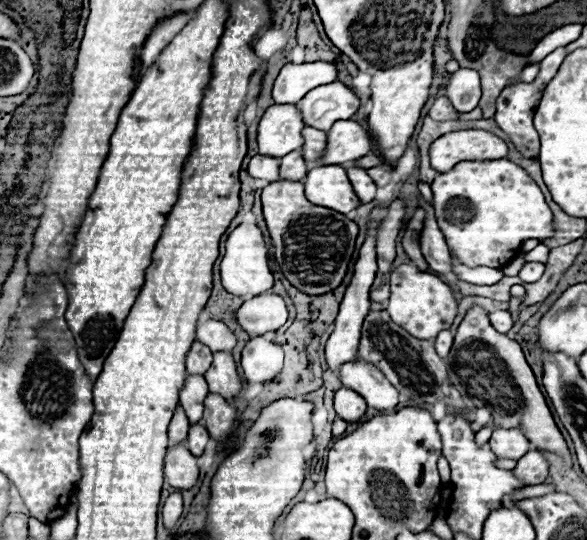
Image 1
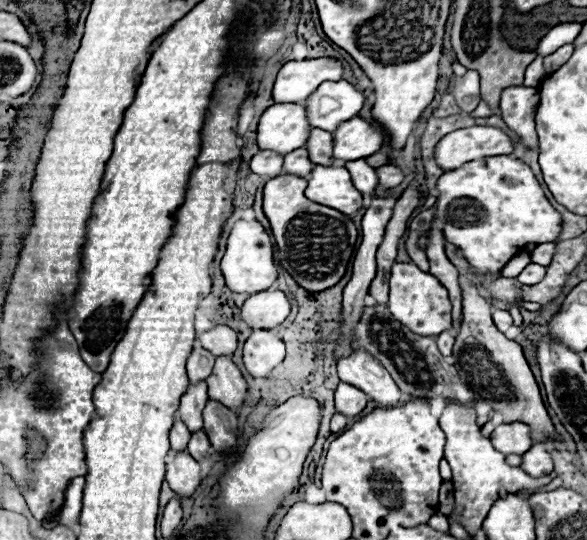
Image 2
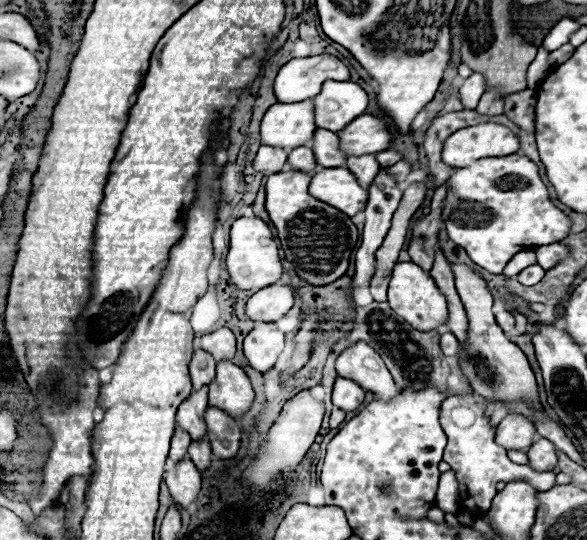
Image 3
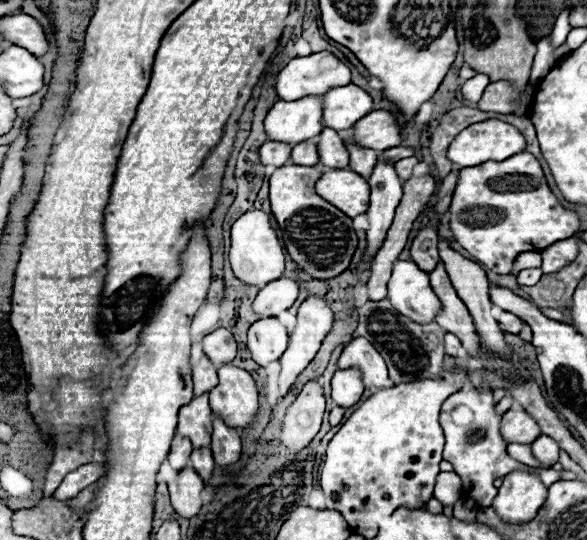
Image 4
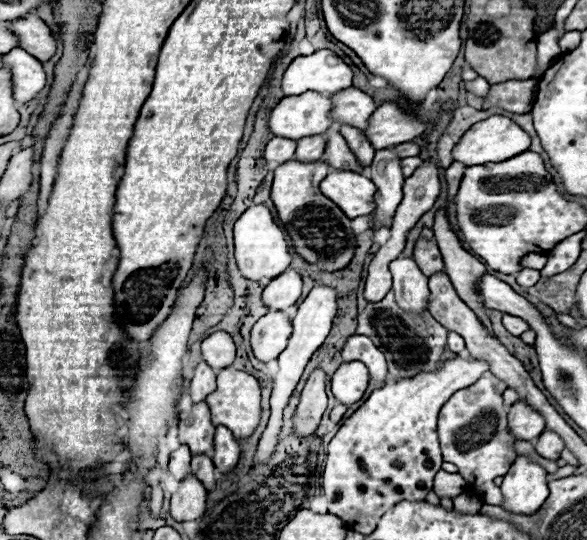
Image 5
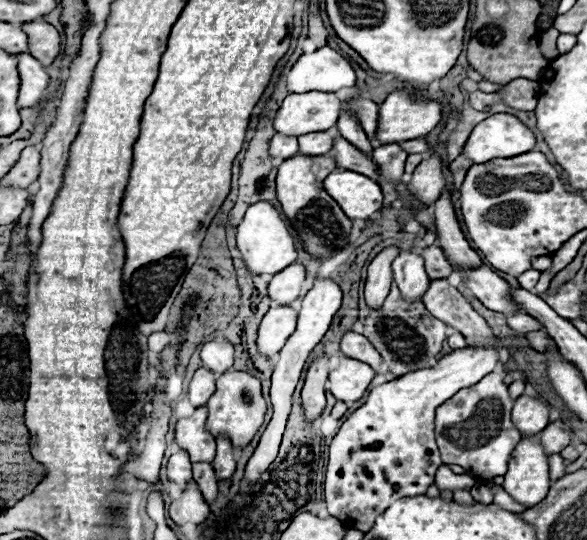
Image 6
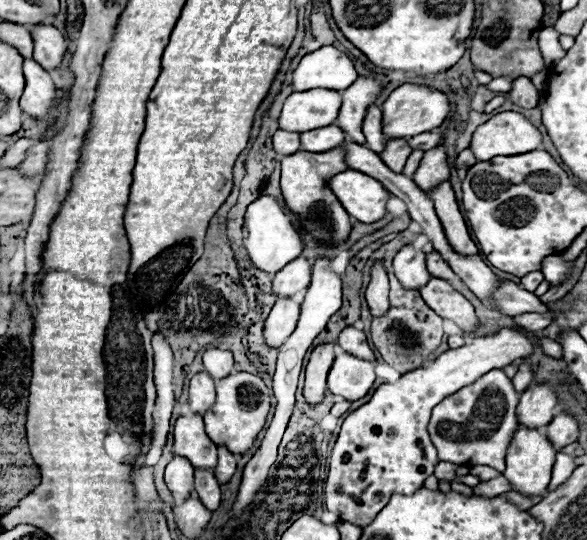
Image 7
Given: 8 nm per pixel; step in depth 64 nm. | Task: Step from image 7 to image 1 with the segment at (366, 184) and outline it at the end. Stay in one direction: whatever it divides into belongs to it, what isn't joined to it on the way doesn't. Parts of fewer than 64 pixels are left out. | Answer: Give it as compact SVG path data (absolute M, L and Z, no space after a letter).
M342 166L312 168L304 178L304 186L306 198L316 206L324 206L342 214L348 214L360 206L360 200Z

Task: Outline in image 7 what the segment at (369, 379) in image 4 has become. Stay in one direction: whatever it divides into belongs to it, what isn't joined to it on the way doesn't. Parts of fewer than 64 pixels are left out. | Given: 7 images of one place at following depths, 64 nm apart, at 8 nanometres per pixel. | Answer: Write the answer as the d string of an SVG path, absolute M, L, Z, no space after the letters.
M348 326L348 328L344 328L340 332L338 346L344 352L348 352L352 356L358 356L362 360L366 360L366 358L368 360L376 360L374 354L372 354L372 350L370 350L370 346L368 346L368 342L366 342L366 334L362 330L358 330L356 326Z

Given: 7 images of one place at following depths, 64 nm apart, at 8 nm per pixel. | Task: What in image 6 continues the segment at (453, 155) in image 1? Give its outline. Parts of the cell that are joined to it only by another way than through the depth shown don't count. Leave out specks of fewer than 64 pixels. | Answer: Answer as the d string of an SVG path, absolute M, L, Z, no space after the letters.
M500 112L486 118L472 130L462 152L474 164L484 164L492 158L510 158L530 152L534 146L534 132L516 116Z

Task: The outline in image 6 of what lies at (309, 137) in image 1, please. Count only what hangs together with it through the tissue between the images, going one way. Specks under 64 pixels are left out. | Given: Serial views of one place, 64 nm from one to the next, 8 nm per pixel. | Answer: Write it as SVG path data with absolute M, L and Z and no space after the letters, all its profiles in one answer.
M342 136L336 138L336 148L330 152L336 162L338 162L338 168L342 170L354 170L354 172L360 172L372 180L378 180L380 178L380 168L378 164L372 160L370 154L364 154L362 150L358 150L356 146L352 146L348 140L344 140Z

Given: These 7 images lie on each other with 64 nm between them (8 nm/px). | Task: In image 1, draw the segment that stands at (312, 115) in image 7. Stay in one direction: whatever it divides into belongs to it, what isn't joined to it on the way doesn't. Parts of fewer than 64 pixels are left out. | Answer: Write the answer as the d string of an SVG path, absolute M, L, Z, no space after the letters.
M292 104L270 106L258 126L258 152L264 156L282 158L288 152L302 148L304 120Z

